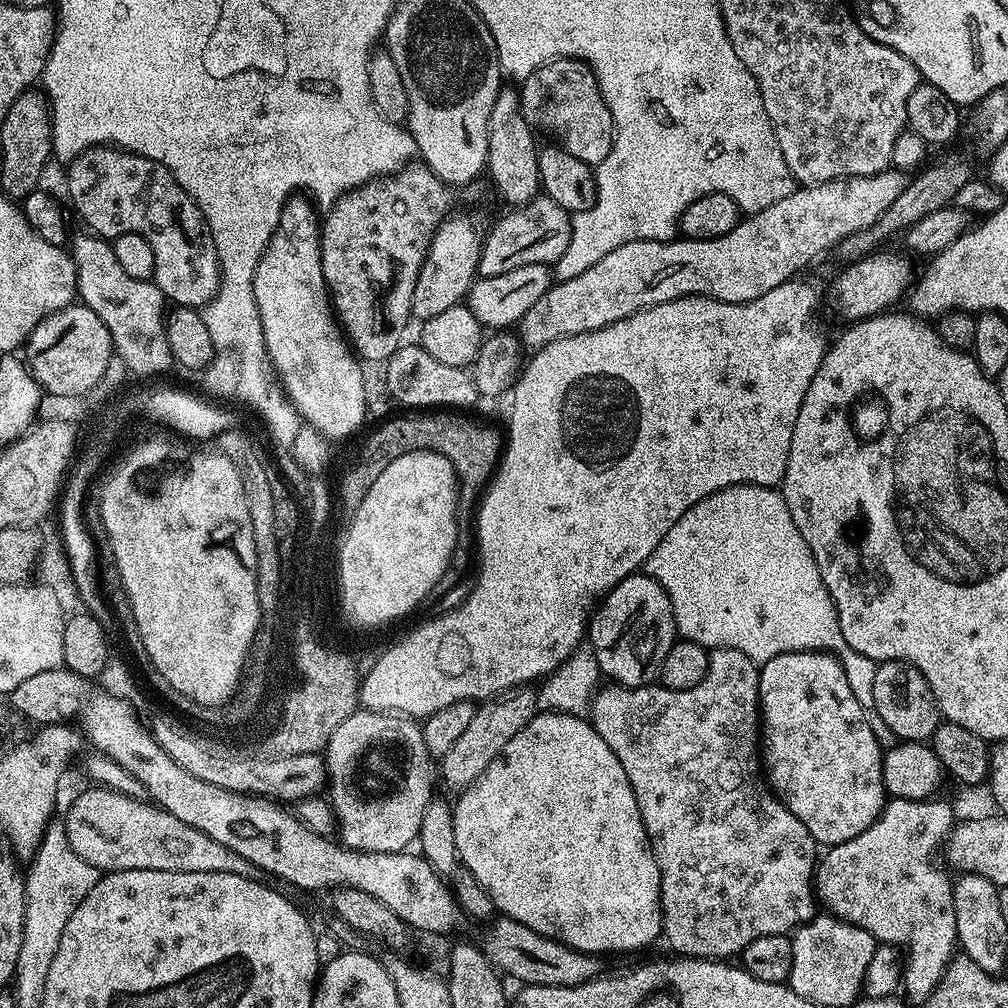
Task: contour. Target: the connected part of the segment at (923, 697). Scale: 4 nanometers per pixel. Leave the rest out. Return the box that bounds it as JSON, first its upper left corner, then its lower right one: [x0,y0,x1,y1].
[874,660,942,742]

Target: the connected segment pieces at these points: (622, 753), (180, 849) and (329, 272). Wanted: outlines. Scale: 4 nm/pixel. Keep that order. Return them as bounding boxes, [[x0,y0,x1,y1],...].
[[590,648,818,958],[62,786,254,877],[322,170,450,362]]

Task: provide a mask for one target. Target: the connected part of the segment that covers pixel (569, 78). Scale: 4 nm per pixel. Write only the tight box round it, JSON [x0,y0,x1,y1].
[520,58,614,166]

